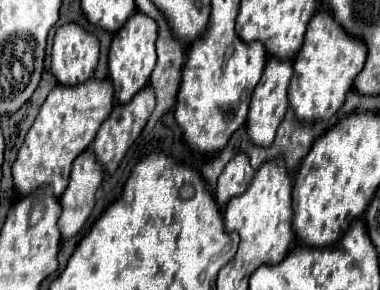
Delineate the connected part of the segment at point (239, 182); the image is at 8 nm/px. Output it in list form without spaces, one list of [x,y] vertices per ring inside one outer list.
[[[238,152],[218,178],[216,202],[220,204],[220,208],[224,208],[230,198],[242,194],[242,190],[246,190],[252,176],[254,176],[254,168],[250,166],[250,158],[244,152]]]

